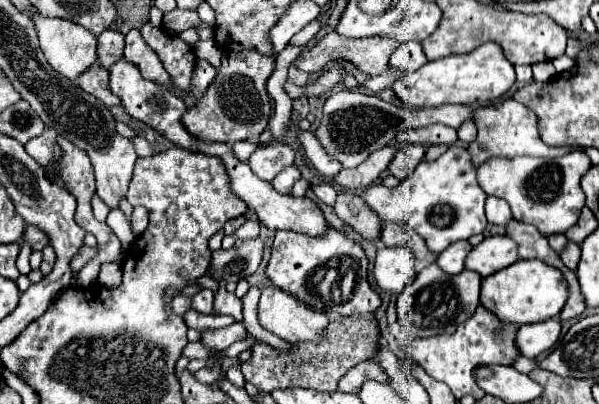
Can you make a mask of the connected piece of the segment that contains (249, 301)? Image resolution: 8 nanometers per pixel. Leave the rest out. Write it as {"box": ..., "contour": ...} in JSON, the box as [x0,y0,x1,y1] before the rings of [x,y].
{"box":[243,287,291,351],"contour":[[[251,287],[249,293],[243,297],[243,323],[245,323],[245,329],[249,335],[253,335],[255,339],[259,341],[265,341],[265,343],[281,349],[281,351],[289,351],[291,344],[280,339],[276,335],[271,335],[269,331],[265,331],[259,321],[257,321],[257,303],[259,303],[259,295],[261,291],[257,287]]]}

